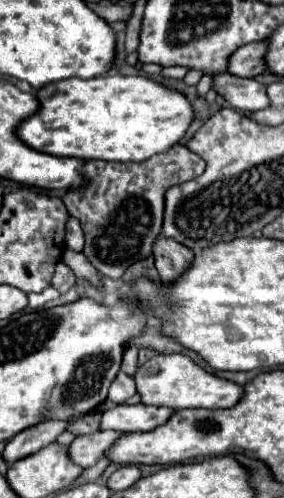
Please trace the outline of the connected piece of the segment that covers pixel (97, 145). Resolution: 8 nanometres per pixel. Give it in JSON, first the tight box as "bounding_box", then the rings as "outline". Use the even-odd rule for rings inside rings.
{"bounding_box":[19,75,195,161],"outline":[[[101,75],[93,79],[73,77],[39,89],[37,99],[41,107],[33,117],[19,125],[19,139],[41,153],[55,157],[79,157],[83,161],[145,161],[177,145],[195,119],[195,109],[185,93],[143,75]]]}

